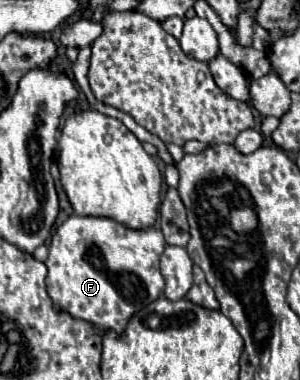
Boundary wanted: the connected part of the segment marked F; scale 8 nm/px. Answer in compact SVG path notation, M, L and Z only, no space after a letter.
M74 214L56 228L48 248L46 286L54 306L96 324L102 332L108 328L122 332L134 312L164 292L160 256L166 242L164 234L154 226L132 230L112 218Z

